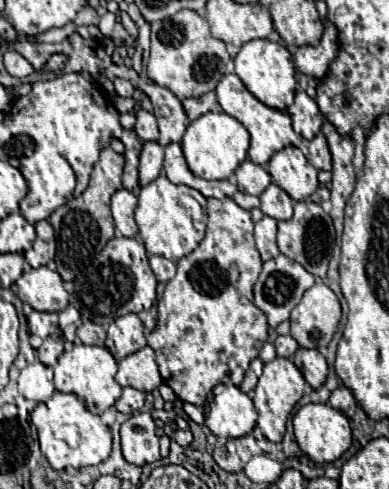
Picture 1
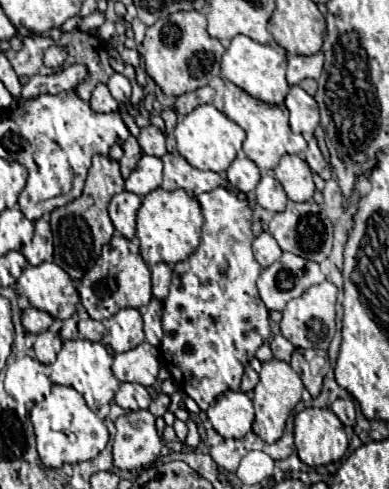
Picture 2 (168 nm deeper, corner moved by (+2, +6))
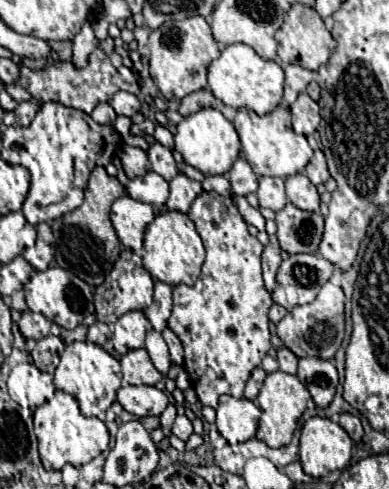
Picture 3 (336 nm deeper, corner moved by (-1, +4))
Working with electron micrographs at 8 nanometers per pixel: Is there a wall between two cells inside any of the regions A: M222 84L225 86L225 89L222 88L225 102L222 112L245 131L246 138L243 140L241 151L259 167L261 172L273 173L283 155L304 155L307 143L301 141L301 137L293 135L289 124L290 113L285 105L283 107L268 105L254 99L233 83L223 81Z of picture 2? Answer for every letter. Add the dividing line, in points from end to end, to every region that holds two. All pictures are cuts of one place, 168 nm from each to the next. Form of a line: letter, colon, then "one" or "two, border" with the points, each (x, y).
A: one

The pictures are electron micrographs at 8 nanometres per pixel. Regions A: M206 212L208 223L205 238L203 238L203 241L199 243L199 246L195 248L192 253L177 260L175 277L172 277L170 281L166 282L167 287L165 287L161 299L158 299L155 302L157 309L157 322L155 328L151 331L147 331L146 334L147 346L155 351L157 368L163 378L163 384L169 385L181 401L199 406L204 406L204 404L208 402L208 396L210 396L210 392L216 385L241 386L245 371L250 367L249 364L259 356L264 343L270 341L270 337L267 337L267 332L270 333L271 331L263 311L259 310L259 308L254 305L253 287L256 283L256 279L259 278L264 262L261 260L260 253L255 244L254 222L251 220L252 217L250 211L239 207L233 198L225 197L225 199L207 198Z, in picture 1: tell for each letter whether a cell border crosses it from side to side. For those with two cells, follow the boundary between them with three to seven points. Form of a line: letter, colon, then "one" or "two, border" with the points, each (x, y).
A: one

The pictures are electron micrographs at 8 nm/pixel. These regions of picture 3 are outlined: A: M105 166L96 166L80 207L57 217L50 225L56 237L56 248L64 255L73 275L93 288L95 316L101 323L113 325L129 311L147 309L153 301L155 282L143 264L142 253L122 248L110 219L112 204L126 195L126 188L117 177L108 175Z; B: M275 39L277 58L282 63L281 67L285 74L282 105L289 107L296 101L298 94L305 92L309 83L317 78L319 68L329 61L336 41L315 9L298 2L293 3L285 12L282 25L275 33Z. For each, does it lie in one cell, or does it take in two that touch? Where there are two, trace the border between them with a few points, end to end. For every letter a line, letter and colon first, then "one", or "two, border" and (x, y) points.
A: two, border (122, 248), (103, 281), (94, 289)
B: two, border (282, 63), (284, 61), (300, 64), (316, 72)

